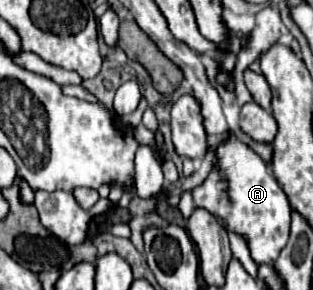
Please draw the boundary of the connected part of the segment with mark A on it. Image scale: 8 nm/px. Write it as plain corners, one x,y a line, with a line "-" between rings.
233,130
227,140
219,144
217,164
207,180
193,190
193,200
195,206
209,210
227,224
231,232
239,234
247,242
251,258
257,264
273,264
289,240
291,206
287,194
273,178
267,162

